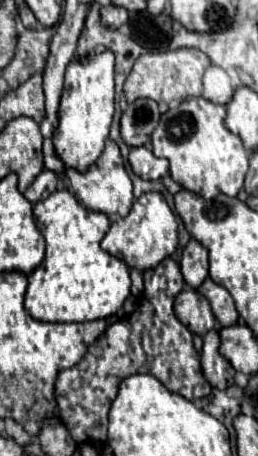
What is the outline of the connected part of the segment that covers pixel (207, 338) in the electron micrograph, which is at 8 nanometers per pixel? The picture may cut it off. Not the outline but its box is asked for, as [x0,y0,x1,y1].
[202,329,228,389]

